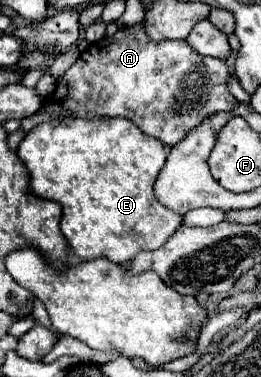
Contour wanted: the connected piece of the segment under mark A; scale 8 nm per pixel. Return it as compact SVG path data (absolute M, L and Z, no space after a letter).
M134 25L134 27L122 27L122 29L116 31L116 35L104 37L104 39L100 39L100 41L88 45L88 49L82 51L82 55L78 57L78 61L64 73L64 77L60 79L60 83L56 83L56 89L54 89L52 97L50 97L50 99L44 99L42 106L34 115L22 119L20 129L22 129L22 131L30 131L30 129L34 129L34 127L40 125L40 123L50 121L55 113L63 116L75 116L74 118L83 118L85 115L98 115L98 117L106 117L106 115L108 115L108 117L124 117L124 119L130 119L142 133L146 133L146 135L150 135L150 137L156 137L164 147L174 147L176 143L180 143L180 141L188 135L190 129L198 127L206 117L210 117L210 115L214 115L214 113L218 113L218 111L232 111L232 109L238 105L238 101L234 99L234 95L232 95L230 89L228 89L228 75L230 75L230 73L228 73L228 67L226 67L226 63L224 63L222 59L202 57L202 55L198 55L186 41L158 41L158 43L156 43L156 41L148 39L144 27L138 27L138 25Z

